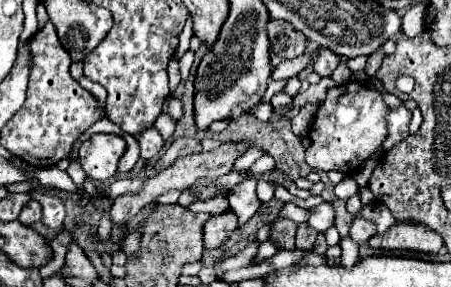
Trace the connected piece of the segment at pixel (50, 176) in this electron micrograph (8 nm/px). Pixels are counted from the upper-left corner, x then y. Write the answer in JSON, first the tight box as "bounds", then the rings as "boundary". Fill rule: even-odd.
{"bounds":[36,166,80,192],"boundary":[[[56,166],[46,168],[46,170],[36,170],[36,178],[42,186],[54,186],[58,190],[66,190],[66,192],[80,192],[74,182],[70,180],[70,176],[62,170],[58,170]]]}

